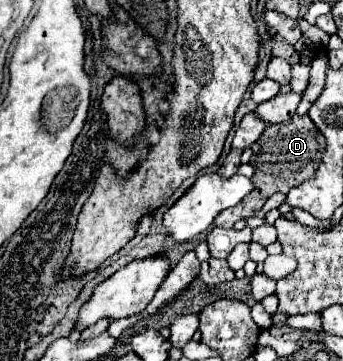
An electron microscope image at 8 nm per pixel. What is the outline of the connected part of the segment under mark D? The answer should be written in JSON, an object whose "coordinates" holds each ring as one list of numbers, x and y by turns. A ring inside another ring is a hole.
{"coordinates":[[294,115,288,123,268,125,266,133,262,133,262,137,252,145,250,165,256,167,256,173,252,177,254,187,256,187,254,193,246,195,238,205,220,212,214,225,220,228,233,228,237,221,254,216,254,213,266,203,266,199,272,197,274,193,278,191,288,193,292,187,300,185,304,179,316,173,324,147,326,147,324,137,322,133,318,133,318,129,314,127,308,115]]}

